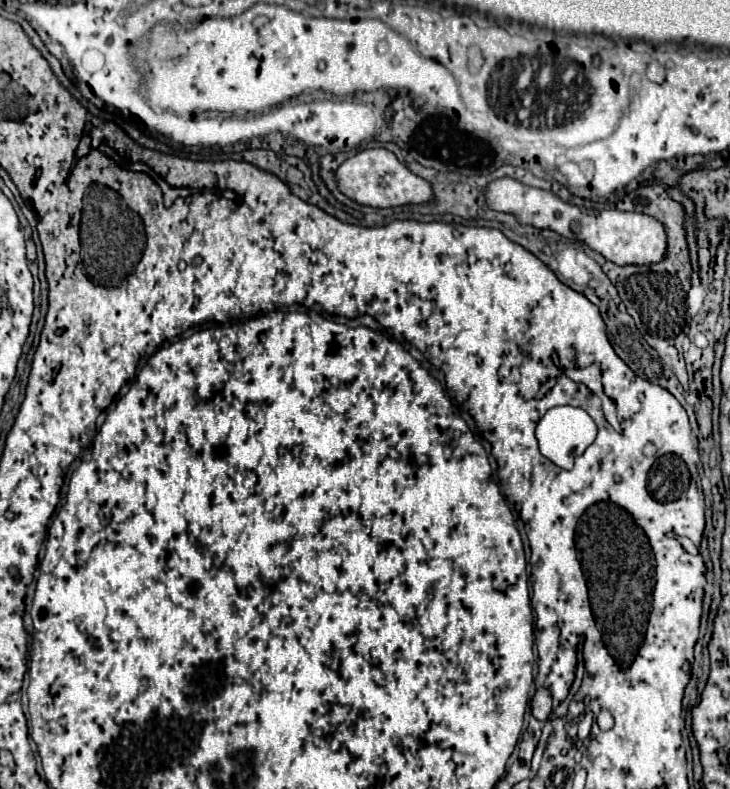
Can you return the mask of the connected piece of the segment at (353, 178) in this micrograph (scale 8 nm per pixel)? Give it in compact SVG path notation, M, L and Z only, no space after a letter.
M376 147L376 149L364 149L356 153L354 157L346 159L338 169L336 169L336 183L338 189L350 197L352 201L360 205L370 205L370 207L398 207L406 203L428 203L432 199L432 189L430 183L416 177L406 165L402 165L396 155L388 149Z

